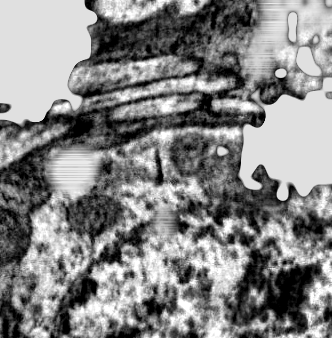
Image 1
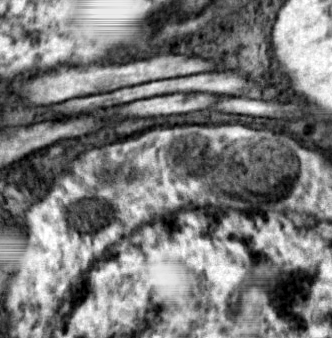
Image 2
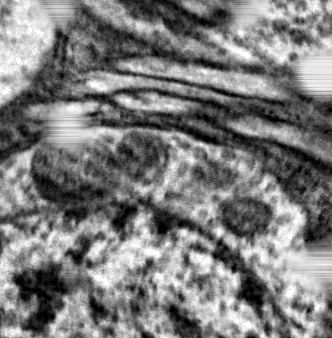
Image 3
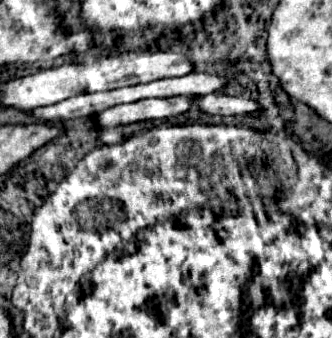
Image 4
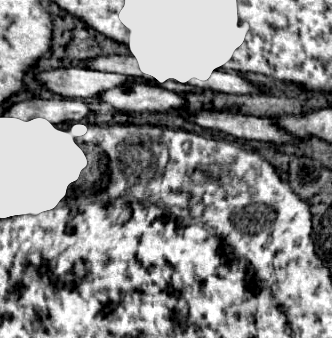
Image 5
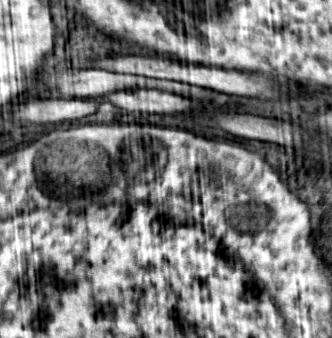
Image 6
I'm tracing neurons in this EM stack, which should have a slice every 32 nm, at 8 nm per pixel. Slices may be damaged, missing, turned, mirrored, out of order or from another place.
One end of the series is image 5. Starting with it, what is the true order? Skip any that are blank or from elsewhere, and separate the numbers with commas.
5, 6, 3, 2, 1, 4

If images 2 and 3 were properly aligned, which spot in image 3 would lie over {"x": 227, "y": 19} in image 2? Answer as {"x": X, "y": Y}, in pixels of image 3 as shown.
{"x": 104, "y": 19}

